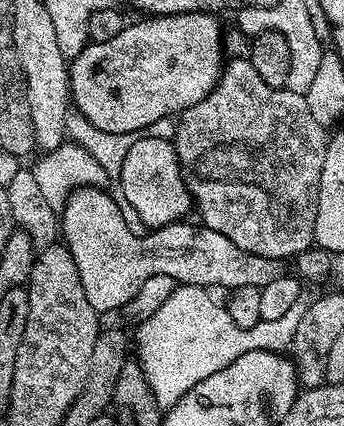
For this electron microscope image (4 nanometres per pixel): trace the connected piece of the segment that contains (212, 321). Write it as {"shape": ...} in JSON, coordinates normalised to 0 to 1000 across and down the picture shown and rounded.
{"shape":[[[512,669],[509,681],[448,737],[413,749],[404,812],[422,836],[410,862],[427,887],[453,948],[468,958],[509,953],[596,883],[619,883],[648,859],[677,854],[712,826],[782,822],[823,826],[855,805],[863,770],[898,732],[892,700],[872,695],[863,714],[808,751],[765,751],[735,770],[689,770],[645,707],[622,709],[587,671]]]}

